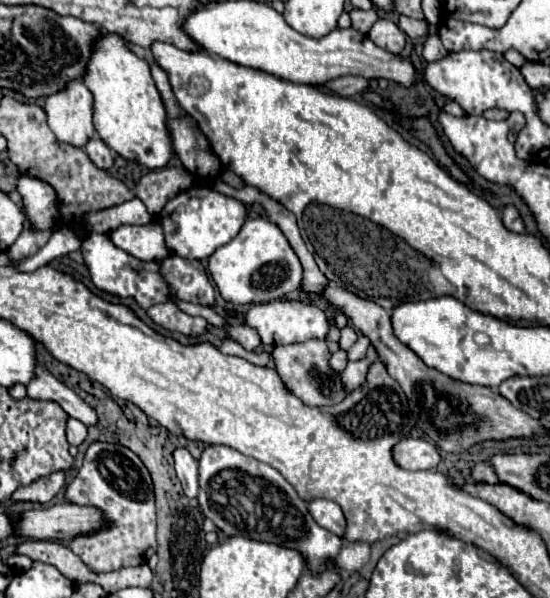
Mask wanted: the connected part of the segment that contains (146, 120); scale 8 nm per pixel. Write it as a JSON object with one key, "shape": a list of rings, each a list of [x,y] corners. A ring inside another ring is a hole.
{"shape":[[[107,33],[95,41],[95,53],[87,65],[83,83],[95,99],[95,129],[101,141],[127,161],[155,171],[165,169],[173,159],[173,137],[169,133],[169,117],[165,103],[153,83],[147,61],[139,59],[121,35]]]}

